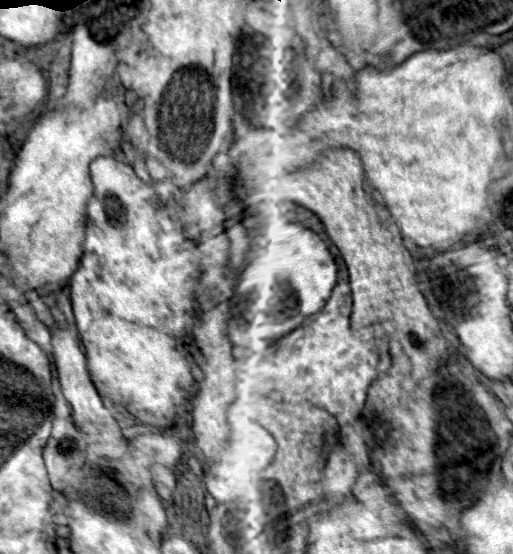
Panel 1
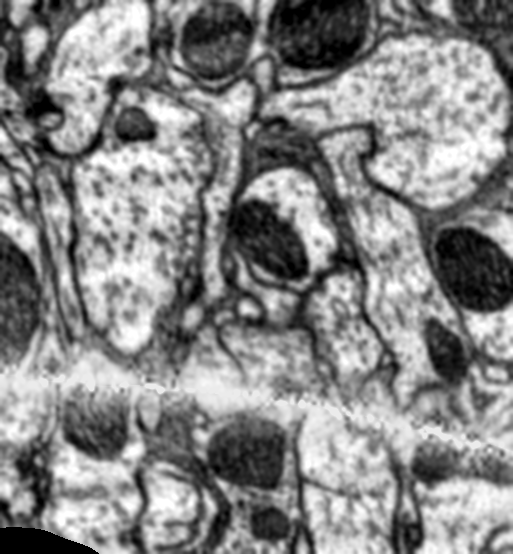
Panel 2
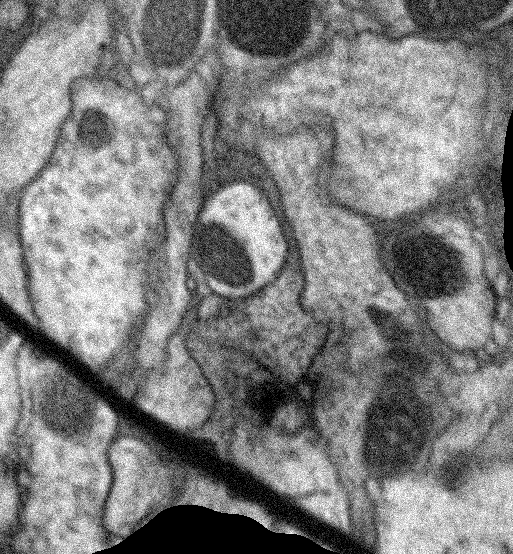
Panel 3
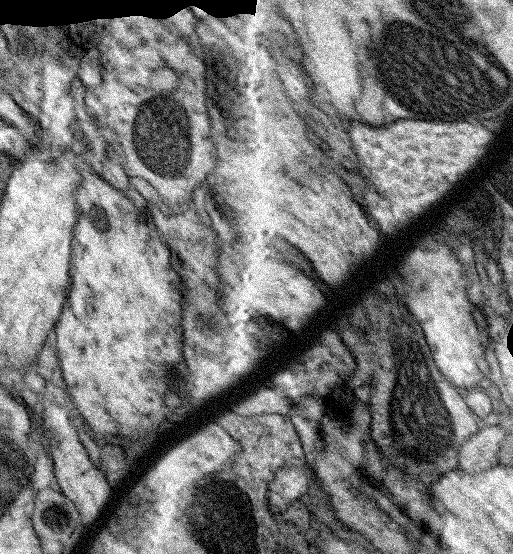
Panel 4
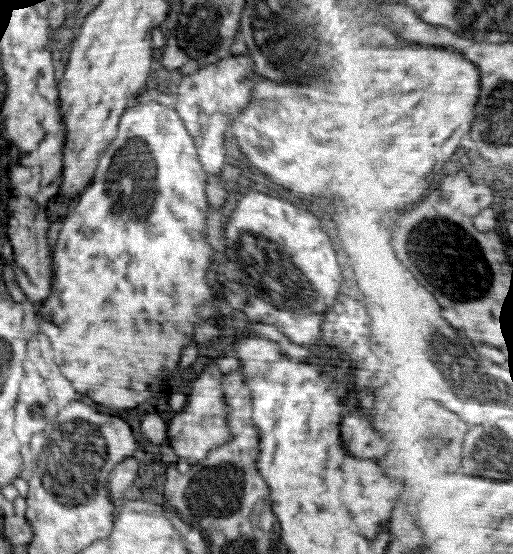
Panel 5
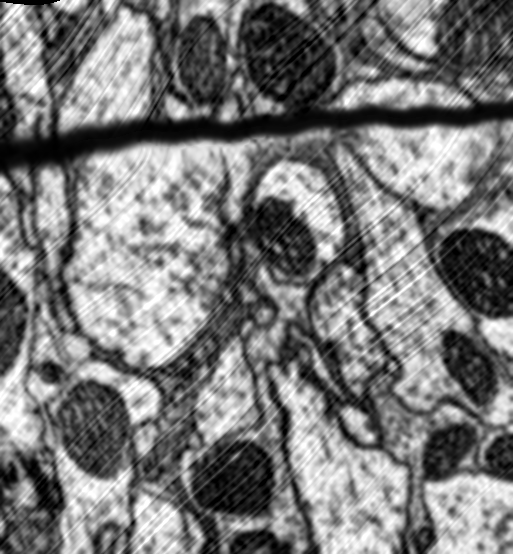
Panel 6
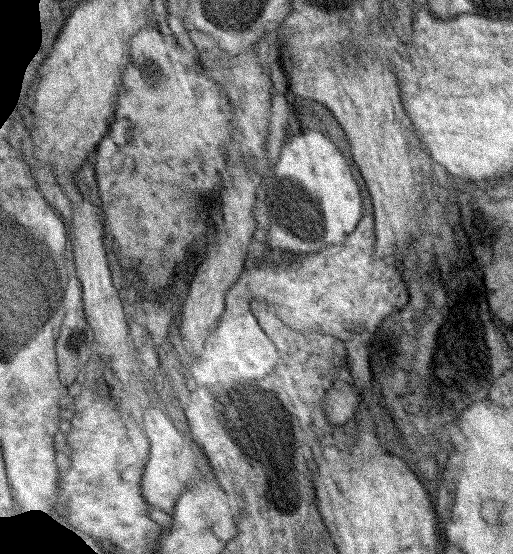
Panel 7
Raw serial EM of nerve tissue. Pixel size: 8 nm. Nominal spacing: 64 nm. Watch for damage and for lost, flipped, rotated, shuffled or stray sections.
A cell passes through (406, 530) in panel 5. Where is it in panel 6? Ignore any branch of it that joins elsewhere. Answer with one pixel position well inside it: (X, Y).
(443, 443)

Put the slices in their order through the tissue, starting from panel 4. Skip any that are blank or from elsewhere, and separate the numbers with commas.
4, 7, 1, 3, 2, 6, 5

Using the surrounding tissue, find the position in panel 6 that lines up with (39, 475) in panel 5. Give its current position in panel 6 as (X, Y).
(61, 438)

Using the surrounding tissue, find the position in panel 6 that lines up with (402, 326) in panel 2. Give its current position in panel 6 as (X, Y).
(408, 327)

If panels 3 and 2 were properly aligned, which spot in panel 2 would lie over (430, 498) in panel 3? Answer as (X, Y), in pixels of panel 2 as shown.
(475, 488)

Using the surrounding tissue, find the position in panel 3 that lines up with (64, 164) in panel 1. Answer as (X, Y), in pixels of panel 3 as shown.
(42, 87)

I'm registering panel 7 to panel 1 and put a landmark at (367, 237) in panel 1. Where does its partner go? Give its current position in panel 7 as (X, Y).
(393, 167)

